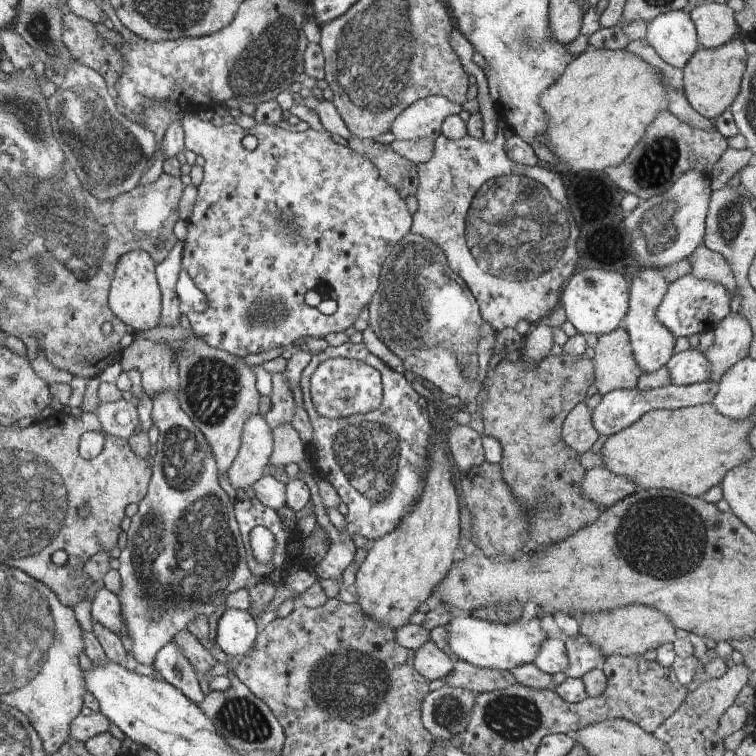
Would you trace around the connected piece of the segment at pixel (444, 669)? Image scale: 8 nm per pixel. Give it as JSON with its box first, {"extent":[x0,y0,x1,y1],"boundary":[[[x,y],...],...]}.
{"extent":[415,641,455,680],"boundary":[[[428,641],[423,647],[415,650],[415,666],[424,678],[444,680],[454,670],[455,663],[450,656],[438,648],[434,641]]]}

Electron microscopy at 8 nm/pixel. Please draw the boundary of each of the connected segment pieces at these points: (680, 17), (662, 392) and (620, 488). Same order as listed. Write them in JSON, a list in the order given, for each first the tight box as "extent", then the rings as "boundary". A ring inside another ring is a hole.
[{"extent":[645,9,698,69],"boundary":[[[680,9],[659,14],[649,21],[645,38],[664,62],[683,69],[690,56],[698,52],[696,29],[690,14]]]},{"extent":[594,380,719,436],"boundary":[[[708,380],[706,382],[694,383],[688,386],[678,386],[674,384],[663,386],[662,388],[639,391],[638,389],[622,389],[613,390],[605,394],[600,403],[594,408],[596,430],[600,431],[601,435],[612,436],[631,424],[634,424],[643,414],[651,410],[672,409],[676,410],[680,407],[693,407],[704,403],[712,403],[713,398],[719,389],[719,382]]]},{"extent":[583,466,639,508],"boundary":[[[606,466],[588,469],[583,489],[587,499],[592,499],[606,508],[639,490],[636,482],[628,475],[617,475]]]}]

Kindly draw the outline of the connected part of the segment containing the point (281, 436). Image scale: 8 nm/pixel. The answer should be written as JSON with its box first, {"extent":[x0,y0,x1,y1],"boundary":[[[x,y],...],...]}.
{"extent":[269,424,305,468],"boundary":[[[291,424],[276,427],[272,431],[273,451],[269,458],[270,465],[284,468],[303,460],[305,444]]]}

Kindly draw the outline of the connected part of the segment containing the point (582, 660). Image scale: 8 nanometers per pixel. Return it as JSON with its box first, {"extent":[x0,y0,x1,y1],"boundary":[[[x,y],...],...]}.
{"extent":[564,631,603,679],"boundary":[[[579,631],[576,636],[568,637],[565,642],[570,656],[568,668],[564,671],[568,677],[582,679],[587,672],[601,666],[603,659],[600,657],[600,650],[585,634]]]}

